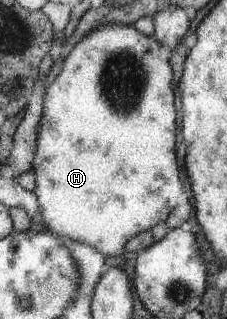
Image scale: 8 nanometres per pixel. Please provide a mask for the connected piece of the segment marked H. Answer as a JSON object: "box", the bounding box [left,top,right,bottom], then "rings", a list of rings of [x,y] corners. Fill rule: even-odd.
{"box":[33,20,185,257],"rings":[[[121,20],[117,23],[101,25],[99,28],[86,34],[72,48],[71,52],[63,60],[62,71],[49,85],[44,100],[44,113],[41,119],[38,134],[38,147],[33,171],[36,175],[36,189],[34,194],[38,197],[41,206],[43,220],[47,226],[57,232],[59,236],[71,238],[77,242],[85,242],[93,248],[97,248],[105,257],[121,256],[126,252],[129,240],[135,238],[141,232],[152,231],[157,224],[167,222],[173,208],[181,204],[181,198],[185,194],[185,186],[181,182],[179,174],[179,160],[177,160],[177,134],[179,134],[179,114],[175,108],[175,88],[173,88],[173,66],[161,58],[161,41],[153,35],[140,31],[134,23],[125,23]]]}

